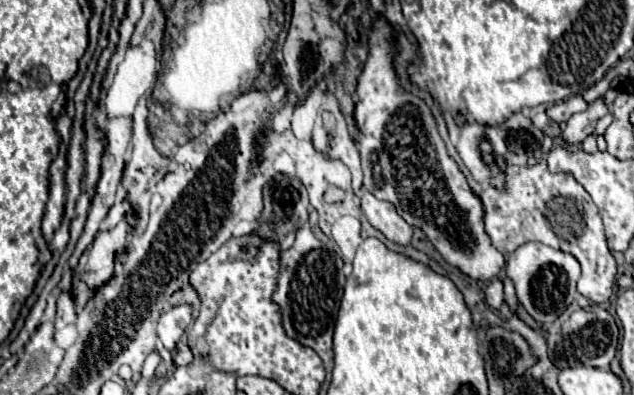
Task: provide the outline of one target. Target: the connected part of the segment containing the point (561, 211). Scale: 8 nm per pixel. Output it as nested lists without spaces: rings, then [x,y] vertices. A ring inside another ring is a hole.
[[[541,161],[533,167],[507,167],[505,191],[493,187],[481,193],[485,207],[485,231],[493,245],[509,257],[517,247],[529,241],[541,241],[549,247],[559,247],[575,255],[581,265],[581,279],[577,291],[591,303],[607,303],[615,287],[615,259],[607,247],[603,223],[589,193],[567,173],[551,173]]]

